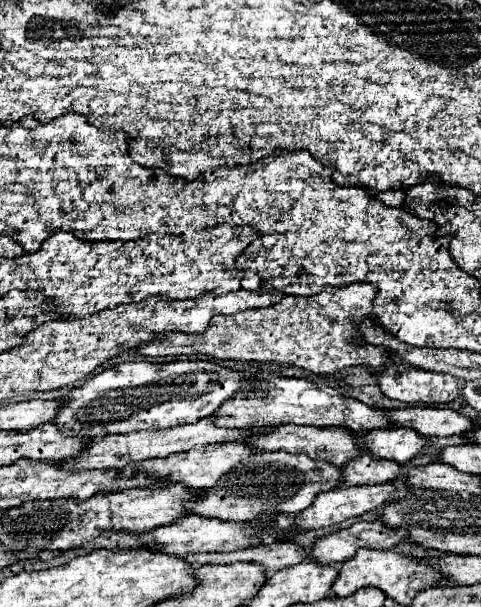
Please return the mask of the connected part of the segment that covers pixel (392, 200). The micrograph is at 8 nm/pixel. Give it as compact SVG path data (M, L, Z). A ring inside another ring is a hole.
M395 190L395 192L383 192L383 194L377 194L377 198L387 204L387 206L403 206L403 200L405 200L405 190Z

